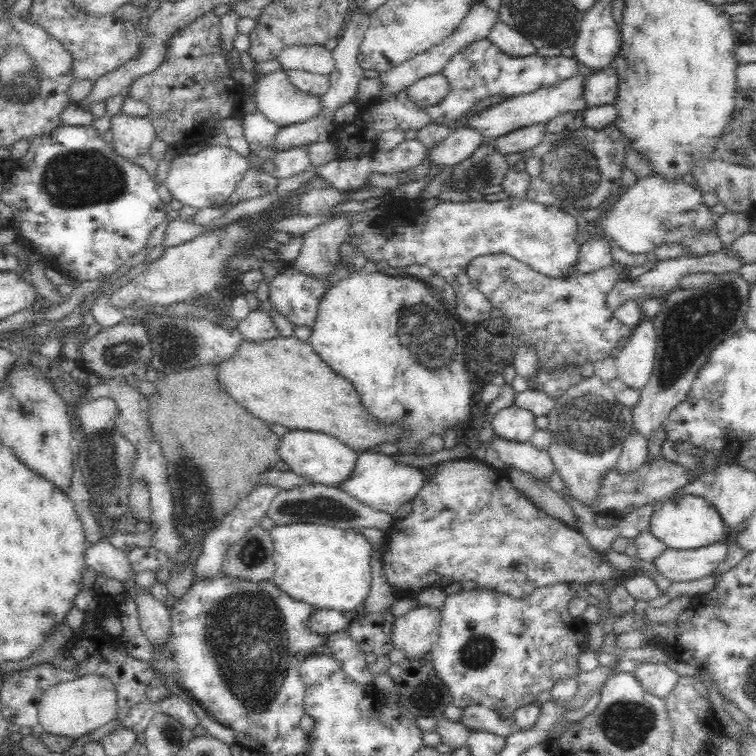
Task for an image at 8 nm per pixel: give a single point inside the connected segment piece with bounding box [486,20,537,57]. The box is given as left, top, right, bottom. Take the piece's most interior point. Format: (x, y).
(511, 42)

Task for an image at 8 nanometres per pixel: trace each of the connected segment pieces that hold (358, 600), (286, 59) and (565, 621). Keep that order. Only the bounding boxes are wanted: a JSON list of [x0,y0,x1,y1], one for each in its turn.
[[269,523,372,613],[277,45,335,76],[430,583,588,719]]

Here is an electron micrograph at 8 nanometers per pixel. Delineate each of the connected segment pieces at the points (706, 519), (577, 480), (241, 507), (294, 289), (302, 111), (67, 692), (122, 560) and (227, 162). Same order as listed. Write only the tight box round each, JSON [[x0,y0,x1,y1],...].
[[648,495,729,551],[547,374,632,508],[193,485,278,582],[269,264,327,326],[254,69,321,128],[36,674,115,740],[84,540,135,587],[165,144,248,210]]

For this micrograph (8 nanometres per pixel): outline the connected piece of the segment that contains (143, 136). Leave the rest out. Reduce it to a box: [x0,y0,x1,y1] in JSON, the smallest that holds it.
[110,113,156,163]

